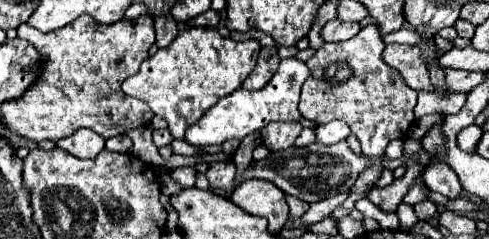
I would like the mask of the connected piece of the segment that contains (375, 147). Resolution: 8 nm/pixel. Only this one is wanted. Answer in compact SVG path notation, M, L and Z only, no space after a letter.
M368 25L358 31L352 39L342 43L324 43L308 61L312 75L302 85L300 95L300 113L304 119L314 119L316 123L328 123L332 119L342 119L348 123L352 133L358 137L362 145L362 153L368 159L368 169L362 171L356 183L350 189L350 197L334 209L332 217L346 217L358 199L368 197L368 193L376 187L376 181L382 173L382 157L390 141L406 137L414 123L414 105L416 93L414 89L402 83L402 77L386 67L382 61L384 41L376 25Z

